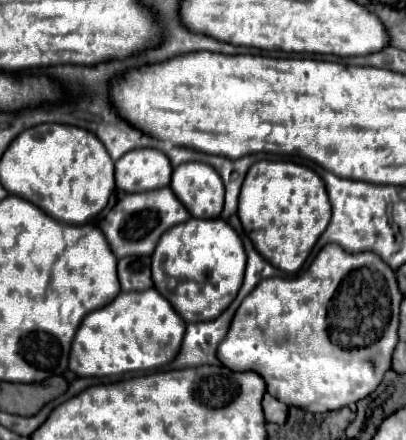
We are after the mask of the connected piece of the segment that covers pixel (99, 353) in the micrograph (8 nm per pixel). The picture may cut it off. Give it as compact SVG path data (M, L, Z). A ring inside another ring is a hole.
M154 287L120 293L110 305L84 317L72 341L70 371L78 377L104 377L162 367L176 357L184 331L186 323L182 317L178 317L172 305Z

